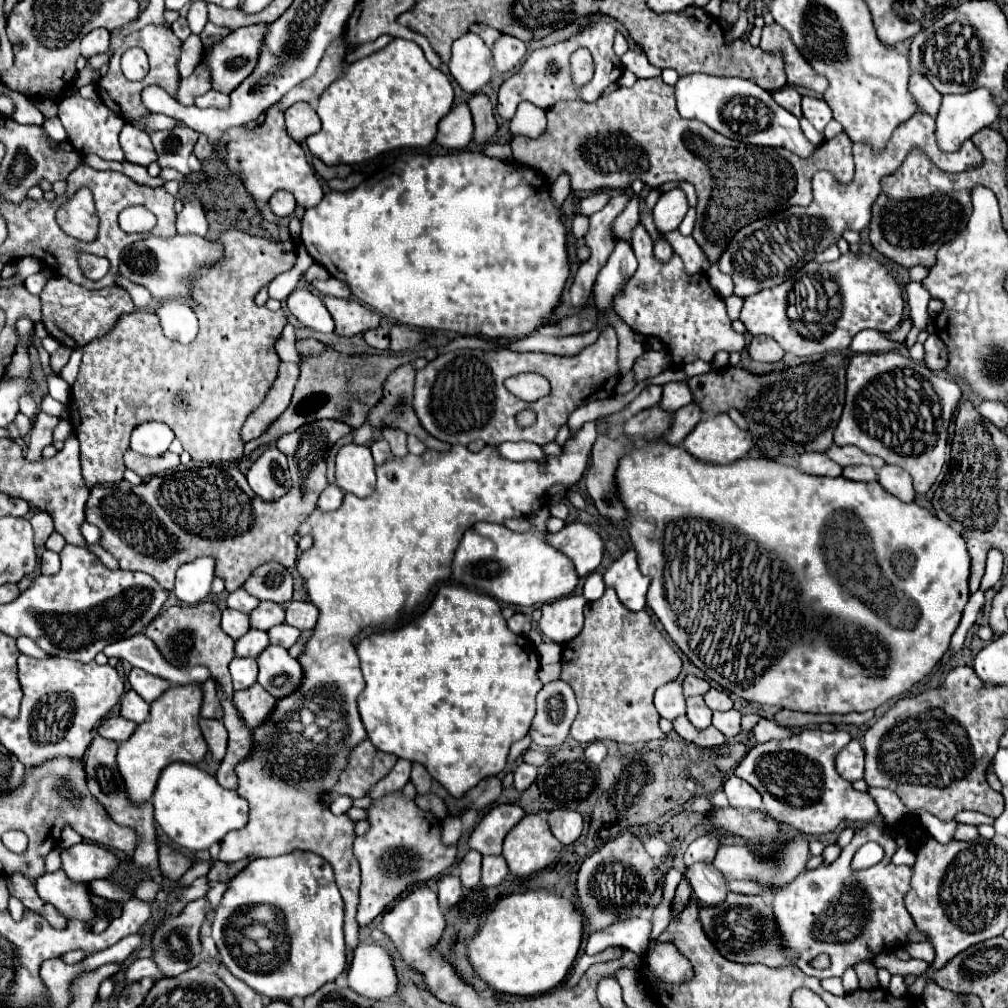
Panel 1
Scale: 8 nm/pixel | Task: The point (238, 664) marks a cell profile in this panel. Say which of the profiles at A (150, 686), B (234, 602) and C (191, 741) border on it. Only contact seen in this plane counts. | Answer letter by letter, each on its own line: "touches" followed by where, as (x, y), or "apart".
A: apart
B: apart
C: apart

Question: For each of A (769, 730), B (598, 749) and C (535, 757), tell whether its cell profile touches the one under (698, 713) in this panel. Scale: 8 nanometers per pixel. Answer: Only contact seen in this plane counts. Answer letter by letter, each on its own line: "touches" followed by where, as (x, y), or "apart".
A: apart
B: apart
C: apart

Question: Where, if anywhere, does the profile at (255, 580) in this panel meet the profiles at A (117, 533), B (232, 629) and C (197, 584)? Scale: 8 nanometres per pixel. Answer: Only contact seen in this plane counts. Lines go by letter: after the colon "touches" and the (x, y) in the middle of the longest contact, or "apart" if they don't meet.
A: touches (263, 564)
B: apart
C: apart

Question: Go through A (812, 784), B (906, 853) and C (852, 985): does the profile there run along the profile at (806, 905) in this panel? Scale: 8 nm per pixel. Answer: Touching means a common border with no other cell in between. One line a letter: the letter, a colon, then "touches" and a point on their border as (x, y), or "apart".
A: touches (873, 822)
B: touches (899, 864)
C: touches (845, 970)

